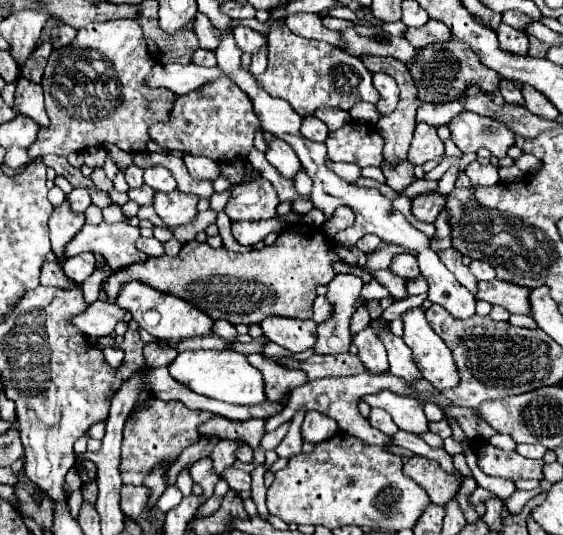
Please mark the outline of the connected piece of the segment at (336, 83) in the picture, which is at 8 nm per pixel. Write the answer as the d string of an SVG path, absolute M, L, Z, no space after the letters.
M269 19L271 33L267 37L269 65L263 75L257 77L257 83L269 91L271 97L279 97L291 103L301 117L313 115L321 105L337 107L349 111L359 101L377 103L379 93L375 91L371 77L373 73L361 63L359 57L353 57L325 41L309 41L291 33L283 19Z

